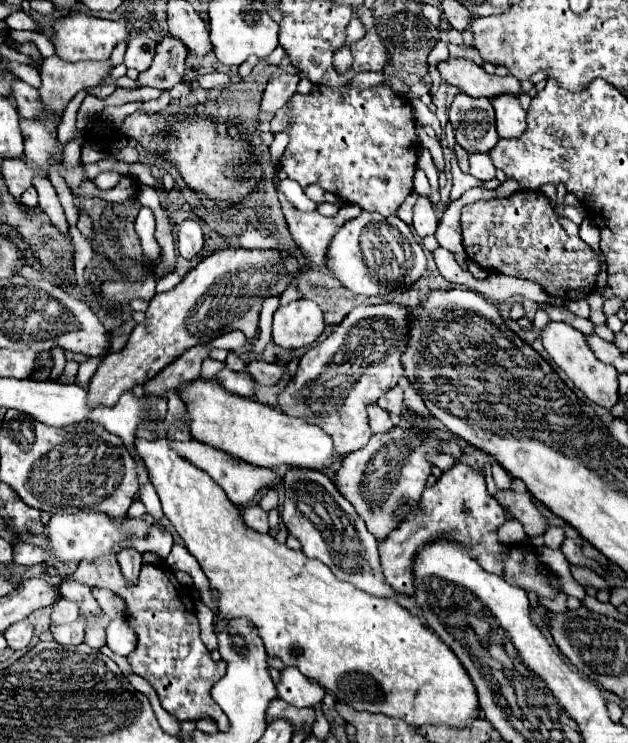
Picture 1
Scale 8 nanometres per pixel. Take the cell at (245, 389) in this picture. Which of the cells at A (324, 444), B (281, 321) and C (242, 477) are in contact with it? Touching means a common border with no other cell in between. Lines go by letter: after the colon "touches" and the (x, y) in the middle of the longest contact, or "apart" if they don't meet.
A: touches (230, 391)
B: apart
C: apart

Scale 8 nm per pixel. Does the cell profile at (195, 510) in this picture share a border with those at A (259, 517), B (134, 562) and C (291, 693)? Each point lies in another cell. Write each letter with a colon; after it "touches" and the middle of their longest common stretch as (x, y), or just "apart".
A: touches (249, 527)
B: apart
C: touches (307, 677)

